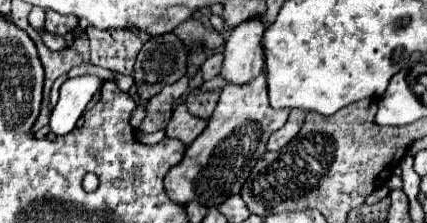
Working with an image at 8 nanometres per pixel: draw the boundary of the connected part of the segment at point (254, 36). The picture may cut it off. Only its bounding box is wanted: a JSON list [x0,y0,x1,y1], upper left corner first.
[211,16,265,84]

